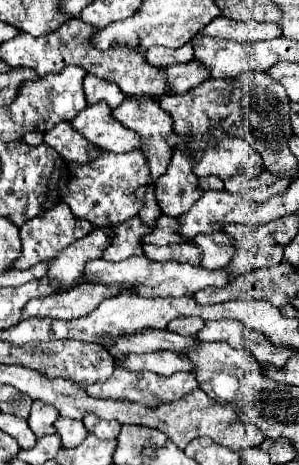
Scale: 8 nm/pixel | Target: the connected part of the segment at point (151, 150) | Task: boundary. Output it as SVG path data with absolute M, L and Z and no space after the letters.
M127 97L117 109L113 109L113 119L119 121L123 127L135 131L141 137L141 153L149 161L151 185L153 185L167 171L171 155L173 155L173 149L167 143L167 135L173 133L171 117L157 105L157 101L133 101L131 97Z

